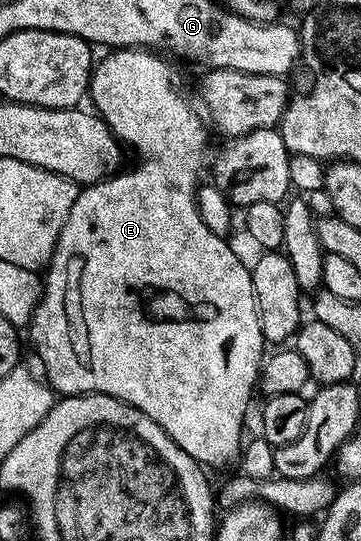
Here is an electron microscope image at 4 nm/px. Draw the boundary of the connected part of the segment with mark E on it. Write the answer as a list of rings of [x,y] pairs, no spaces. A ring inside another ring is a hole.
[[[122,48],[119,50],[112,50],[107,53],[108,57],[104,61],[97,63],[92,70],[92,79],[90,81],[90,101],[92,100],[91,107],[100,115],[106,122],[106,126],[110,126],[110,130],[115,134],[117,140],[120,141],[121,145],[127,146],[128,144],[132,148],[137,148],[140,151],[140,165],[137,166],[133,172],[127,172],[127,170],[121,170],[116,173],[115,176],[109,176],[107,180],[99,180],[97,184],[90,184],[79,189],[77,194],[77,200],[70,208],[69,216],[65,220],[65,224],[61,228],[61,233],[58,234],[57,244],[53,250],[52,258],[46,265],[46,273],[43,277],[43,296],[40,299],[40,303],[36,309],[33,310],[32,321],[30,323],[30,331],[32,330],[32,344],[36,347],[36,352],[40,355],[40,360],[44,363],[43,375],[46,377],[47,383],[51,385],[57,393],[63,394],[64,396],[79,396],[81,394],[99,394],[103,397],[113,396],[119,400],[125,400],[130,406],[134,406],[138,410],[142,410],[142,414],[146,414],[154,422],[158,422],[158,426],[162,426],[162,430],[166,430],[166,434],[170,434],[170,438],[174,438],[174,442],[178,442],[178,446],[182,446],[182,450],[186,450],[186,454],[190,454],[190,458],[194,458],[201,464],[201,466],[207,466],[209,469],[220,468],[223,464],[228,464],[237,459],[242,451],[242,439],[240,435],[244,432],[244,415],[248,412],[248,403],[252,400],[252,388],[257,387],[258,377],[260,374],[260,365],[265,359],[266,341],[262,330],[260,329],[260,315],[256,309],[256,295],[254,294],[254,286],[252,285],[252,274],[249,265],[243,264],[242,261],[236,257],[236,252],[227,243],[229,242],[225,237],[214,234],[214,230],[210,230],[210,226],[206,226],[206,222],[202,222],[202,214],[200,213],[200,207],[196,204],[196,195],[198,193],[198,185],[201,183],[200,171],[205,168],[210,160],[210,152],[208,156],[208,132],[210,133],[209,125],[206,123],[205,117],[198,111],[197,105],[187,100],[182,93],[179,92],[176,87],[180,84],[180,76],[172,69],[173,61],[165,58],[163,55],[157,54],[152,50],[145,50],[142,48]]]

